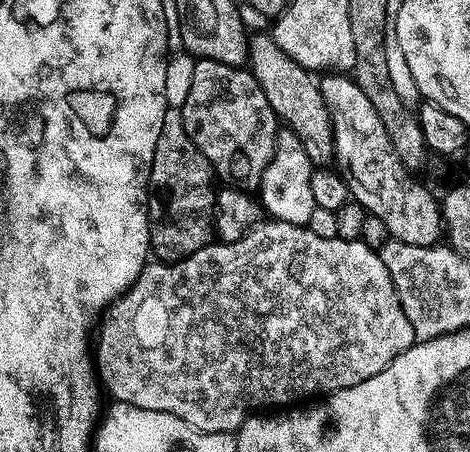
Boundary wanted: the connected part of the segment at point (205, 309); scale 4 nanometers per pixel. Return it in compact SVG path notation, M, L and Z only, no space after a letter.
M265 219L245 232L237 242L210 243L172 263L153 264L146 264L145 270L137 276L136 283L104 310L100 318L101 330L95 333L95 368L100 384L109 388L110 398L144 409L164 409L167 413L174 413L182 422L194 425L192 428L197 431L219 433L229 431L229 428L232 430L250 410L260 410L257 409L260 405L285 407L301 399L296 397L304 393L328 395L336 389L351 389L355 383L393 364L402 351L415 344L413 328L399 303L395 283L391 283L391 275L380 252L365 245L360 239L349 240L339 236L323 238L304 225Z

